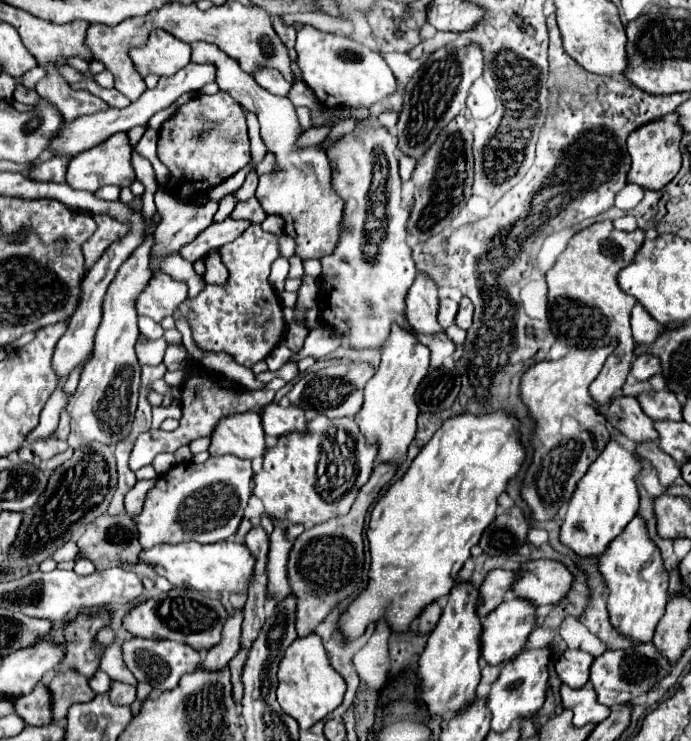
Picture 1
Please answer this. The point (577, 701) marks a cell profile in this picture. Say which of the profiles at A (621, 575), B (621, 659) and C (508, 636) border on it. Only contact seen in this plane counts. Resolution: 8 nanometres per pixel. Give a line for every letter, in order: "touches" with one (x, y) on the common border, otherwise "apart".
A: apart
B: touches (596, 696)
C: apart

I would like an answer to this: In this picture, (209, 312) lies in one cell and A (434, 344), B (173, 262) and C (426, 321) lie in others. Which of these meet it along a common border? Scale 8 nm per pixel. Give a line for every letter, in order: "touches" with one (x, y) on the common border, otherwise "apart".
A: apart
B: touches (198, 293)
C: apart

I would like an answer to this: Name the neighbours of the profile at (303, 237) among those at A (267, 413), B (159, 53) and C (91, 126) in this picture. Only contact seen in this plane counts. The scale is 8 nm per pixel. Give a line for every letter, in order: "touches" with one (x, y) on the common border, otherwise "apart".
A: apart
B: touches (190, 52)
C: touches (208, 62)

